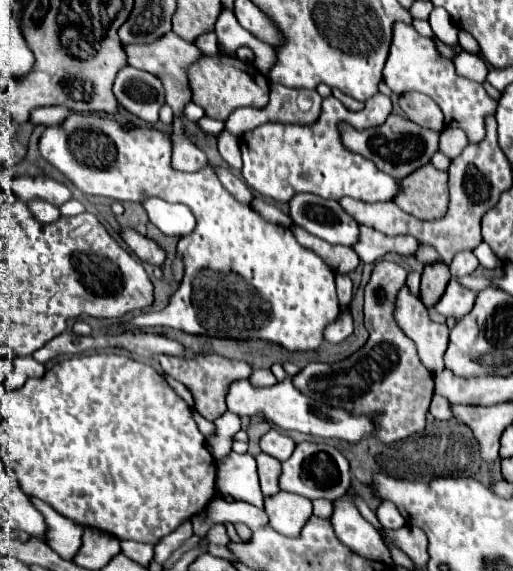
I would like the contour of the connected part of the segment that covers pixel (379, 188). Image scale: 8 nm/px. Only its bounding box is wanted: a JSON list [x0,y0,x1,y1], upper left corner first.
[240,93,400,203]

